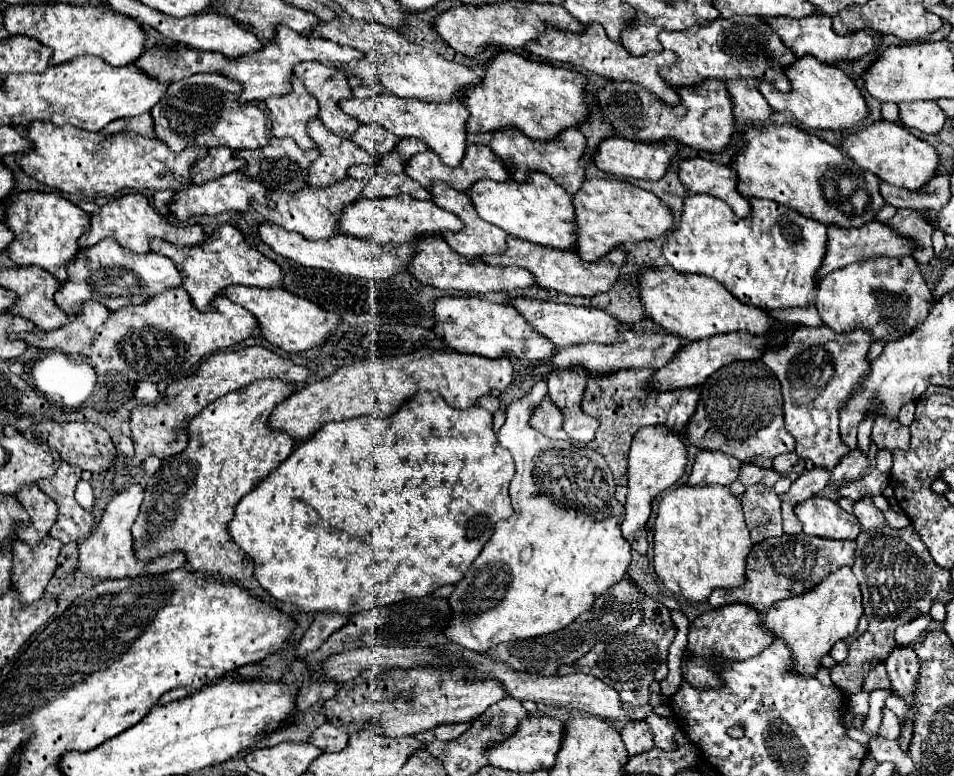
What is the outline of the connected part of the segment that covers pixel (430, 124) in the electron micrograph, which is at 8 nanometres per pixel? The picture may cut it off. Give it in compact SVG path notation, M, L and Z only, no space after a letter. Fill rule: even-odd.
M374 95L368 99L348 99L340 101L340 107L350 117L358 119L360 123L378 123L384 129L392 131L398 137L416 137L428 143L428 147L440 155L442 163L448 167L458 167L460 159L464 159L466 153L466 123L468 123L468 109L462 105L462 101L450 101L450 103L428 103L420 99L402 99L396 95Z

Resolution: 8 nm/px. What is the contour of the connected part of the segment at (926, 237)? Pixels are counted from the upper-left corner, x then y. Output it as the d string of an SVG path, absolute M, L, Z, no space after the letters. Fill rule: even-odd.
M898 209L898 213L888 221L888 225L894 231L900 231L900 235L908 235L908 239L912 239L920 251L916 255L912 255L914 259L918 259L918 263L930 263L934 257L932 251L932 223L928 223L928 219L918 213L916 209Z

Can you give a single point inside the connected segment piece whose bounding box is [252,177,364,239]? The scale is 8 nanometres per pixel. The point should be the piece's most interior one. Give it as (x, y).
(315, 213)

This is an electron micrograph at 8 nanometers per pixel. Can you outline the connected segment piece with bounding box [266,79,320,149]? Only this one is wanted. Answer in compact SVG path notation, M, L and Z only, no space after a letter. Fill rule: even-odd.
M294 79L290 95L266 99L272 113L272 135L292 137L300 149L318 149L316 141L308 135L308 123L318 119L318 103L306 91L300 79Z

